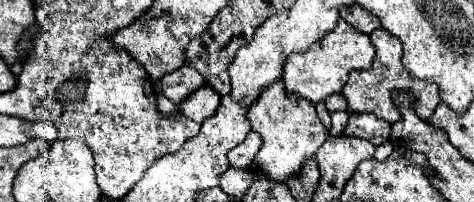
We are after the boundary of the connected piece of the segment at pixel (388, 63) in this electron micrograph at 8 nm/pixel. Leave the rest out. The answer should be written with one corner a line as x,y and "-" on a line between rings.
378,28
370,34
370,40
376,48
376,56
374,56
374,62
368,70
352,70
350,76
348,76
348,82
342,90
346,102
348,102
348,108
352,112
372,112
376,114
378,118
384,118
384,120
390,120
390,114
396,112
396,106
390,98
390,94
394,90
406,90
410,92
412,96
416,96
416,104
418,104
418,114
420,116
426,116
430,118
434,114
434,108
438,106
440,98
438,98
438,86
436,84
430,84
430,82
422,82
422,80
414,80
406,68
402,66
400,58
402,58
402,44
398,38
394,38
390,32
386,32
384,28

